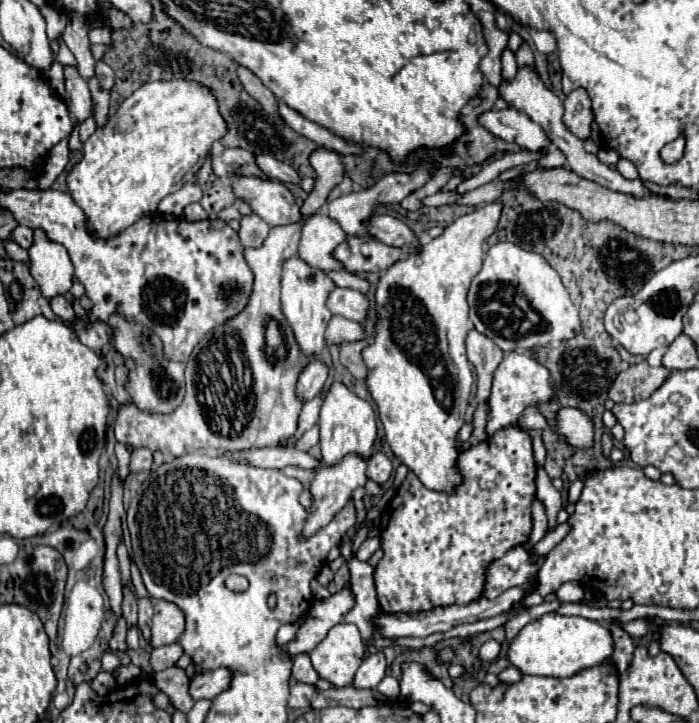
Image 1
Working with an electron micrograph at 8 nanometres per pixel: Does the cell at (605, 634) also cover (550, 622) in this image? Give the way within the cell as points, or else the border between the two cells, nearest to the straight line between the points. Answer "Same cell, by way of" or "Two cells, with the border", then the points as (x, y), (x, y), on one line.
Same cell, by way of (598, 631), (562, 643)

